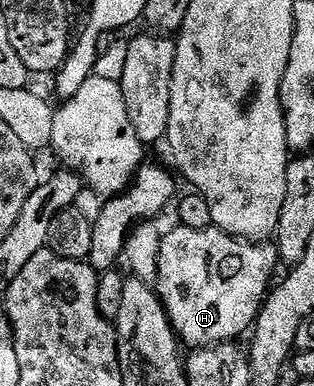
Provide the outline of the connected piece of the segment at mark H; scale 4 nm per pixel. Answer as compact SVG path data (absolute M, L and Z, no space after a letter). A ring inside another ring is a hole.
M179 224L171 233L167 232L163 236L156 292L162 299L162 306L166 309L174 332L185 344L187 341L190 347L205 347L230 343L238 339L234 337L241 333L251 332L272 288L277 265L280 265L277 244L251 243L232 237L221 229L189 229Z

